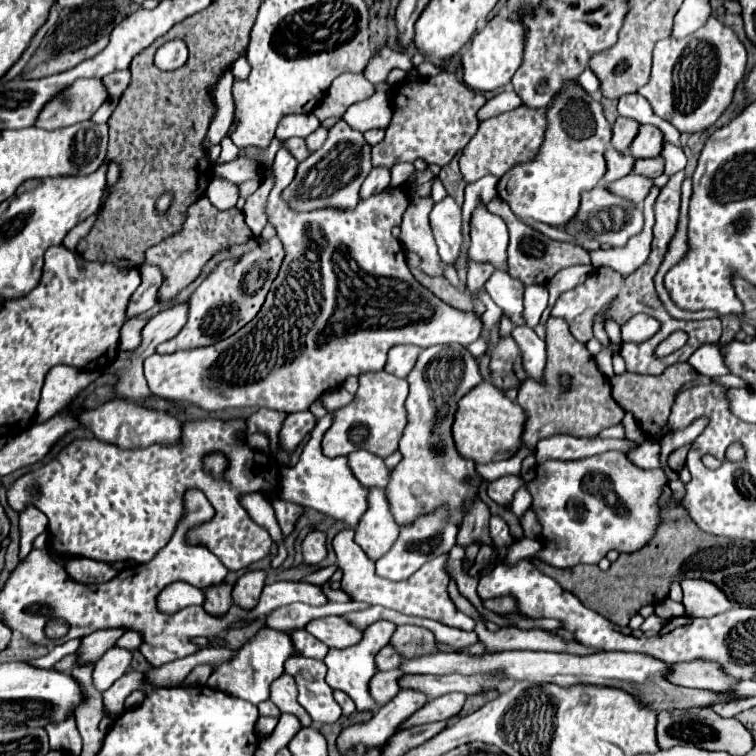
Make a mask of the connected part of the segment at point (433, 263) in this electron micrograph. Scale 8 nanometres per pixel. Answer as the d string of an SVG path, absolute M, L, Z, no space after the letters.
M431 196L413 198L407 212L403 214L399 242L403 250L415 252L421 258L421 270L429 276L445 276L441 258L437 254L437 244L433 240L433 230L429 224L429 212L433 208Z

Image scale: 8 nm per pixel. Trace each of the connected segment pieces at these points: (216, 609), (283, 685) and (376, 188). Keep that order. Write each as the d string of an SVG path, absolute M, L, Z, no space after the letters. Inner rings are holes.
M225 584L225 590L219 590L217 586L205 590L205 604L203 608L207 610L207 614L211 616L225 616L229 612L229 608L233 606L232 586Z
M283 674L281 678L277 678L271 684L271 702L283 712L283 714L293 714L299 718L301 726L311 726L312 719L305 712L305 708L301 708L301 704L297 702L297 684L293 680L293 676Z
M385 166L373 168L361 186L361 198L369 198L369 196L381 192L383 188L389 186L389 182L391 182L391 170L389 168L385 168Z

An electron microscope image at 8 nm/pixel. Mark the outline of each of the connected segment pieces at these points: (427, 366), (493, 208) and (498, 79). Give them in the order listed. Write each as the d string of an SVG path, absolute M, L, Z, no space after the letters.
M461 344L425 348L407 376L409 396L405 406L409 422L399 442L403 460L393 468L391 480L385 488L389 510L399 526L409 526L419 516L435 512L441 506L449 508L447 520L459 526L465 514L465 502L477 498L481 476L475 472L475 462L459 456L453 444L451 426L457 402L461 400L461 390L471 390L481 380L477 360Z
M501 198L493 200L487 204L487 212L493 212L497 216L501 216L509 228L509 274L517 280L521 280L525 286L531 284L547 284L559 270L573 266L573 264L591 264L589 252L583 250L581 246L575 244L567 244L567 242L557 242L557 240L549 240L547 236L535 232L531 226L527 226L525 222L521 222L509 208L509 204L505 204Z
M495 16L487 26L473 38L471 48L463 54L463 82L473 90L497 90L511 82L513 74L521 66L525 48L525 26L513 20Z

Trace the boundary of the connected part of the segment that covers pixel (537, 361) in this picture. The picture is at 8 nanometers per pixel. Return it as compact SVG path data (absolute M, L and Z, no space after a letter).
M519 326L511 332L515 342L519 344L523 352L523 366L527 374L535 380L543 380L543 368L545 368L545 342L533 332L529 326Z

